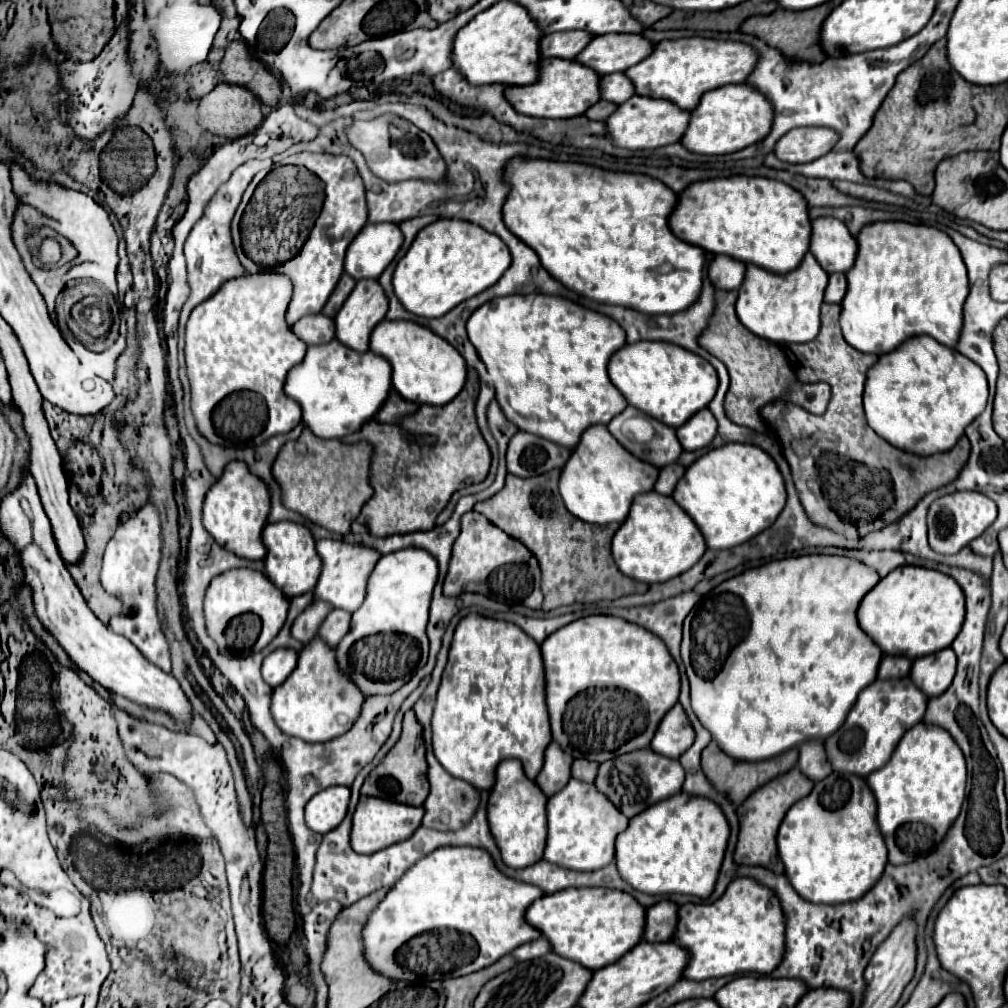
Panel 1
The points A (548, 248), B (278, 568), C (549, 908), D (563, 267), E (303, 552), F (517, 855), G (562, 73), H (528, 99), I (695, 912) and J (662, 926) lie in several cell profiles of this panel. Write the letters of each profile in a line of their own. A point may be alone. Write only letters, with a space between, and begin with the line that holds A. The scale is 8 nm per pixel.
A D
B E
C
F
G H
I
J

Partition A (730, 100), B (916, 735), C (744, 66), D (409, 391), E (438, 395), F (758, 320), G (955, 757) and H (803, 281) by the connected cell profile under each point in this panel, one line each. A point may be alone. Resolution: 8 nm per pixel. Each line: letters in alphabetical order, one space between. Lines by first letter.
A
B G
C
D E
F H

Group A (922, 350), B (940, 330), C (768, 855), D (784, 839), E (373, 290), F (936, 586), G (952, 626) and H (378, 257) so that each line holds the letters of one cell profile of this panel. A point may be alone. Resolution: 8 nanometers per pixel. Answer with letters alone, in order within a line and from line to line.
A
B
C
D
E
F G
H

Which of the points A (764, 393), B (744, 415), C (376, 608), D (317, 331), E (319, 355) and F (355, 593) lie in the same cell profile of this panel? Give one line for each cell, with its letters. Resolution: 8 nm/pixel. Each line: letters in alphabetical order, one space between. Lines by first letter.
A B
C
D
E
F

